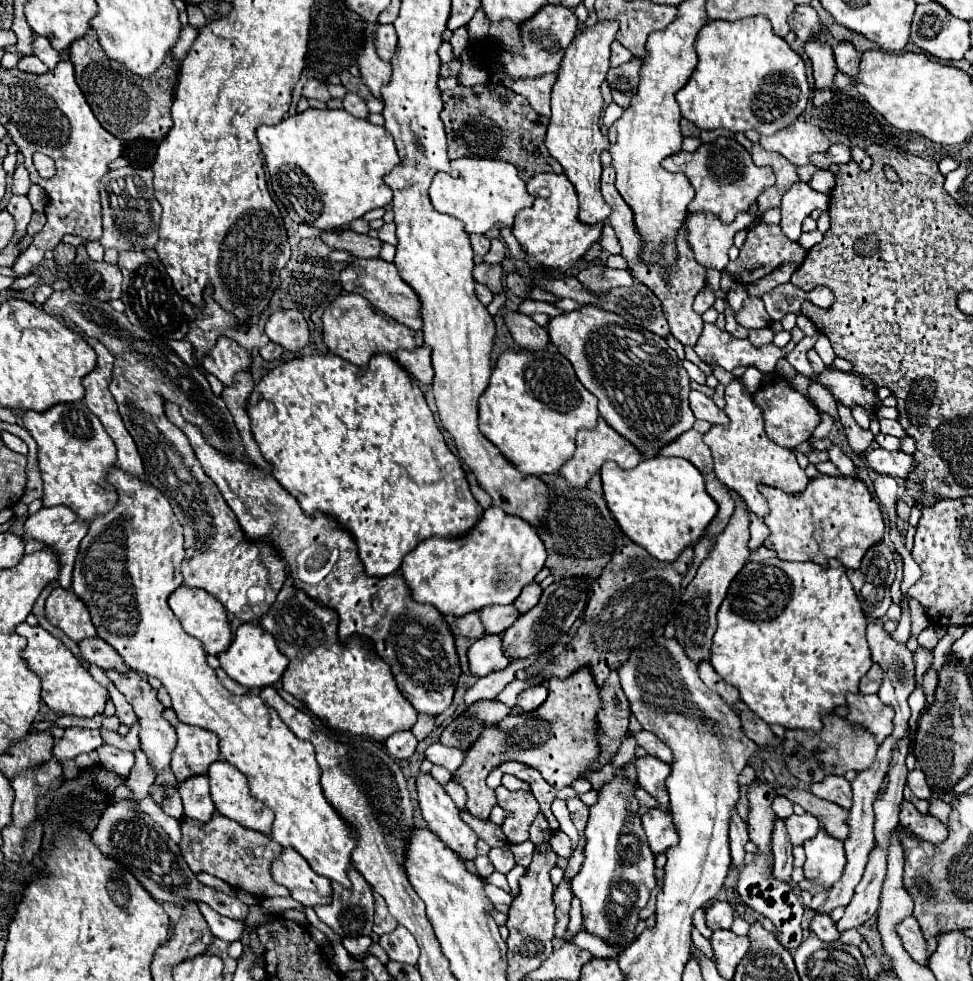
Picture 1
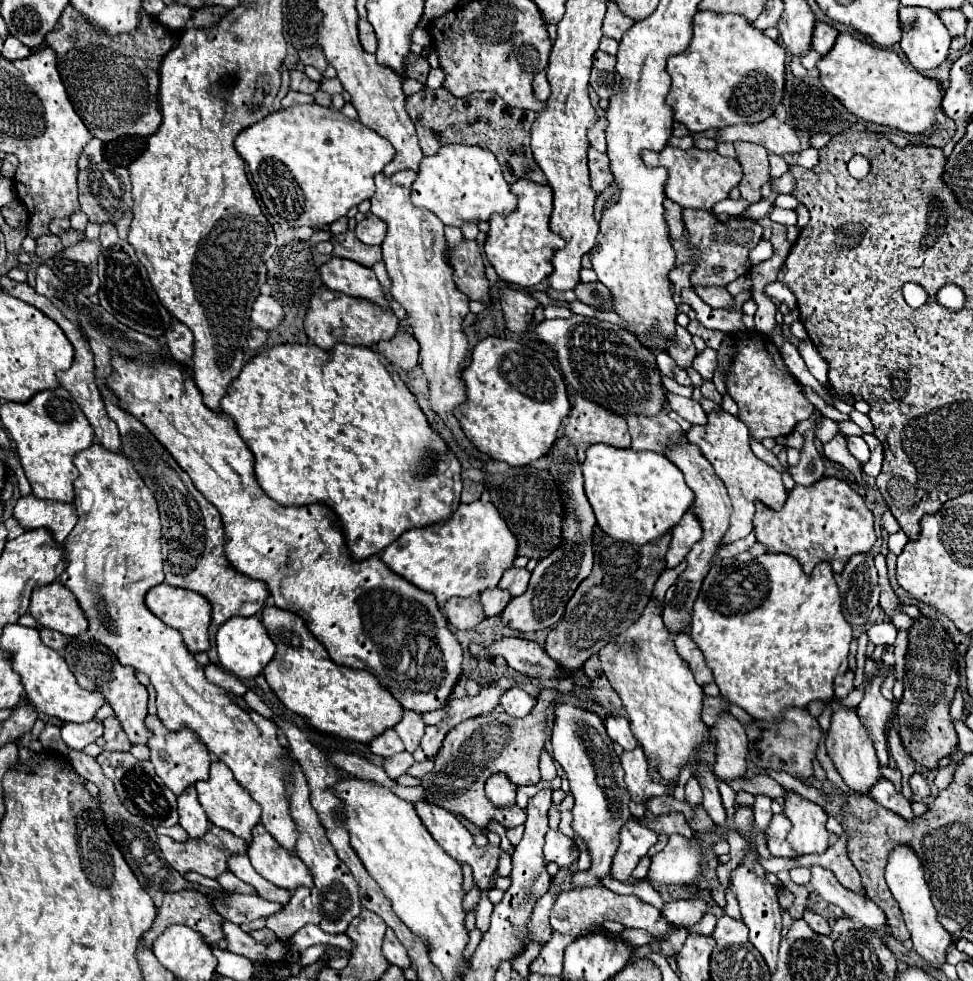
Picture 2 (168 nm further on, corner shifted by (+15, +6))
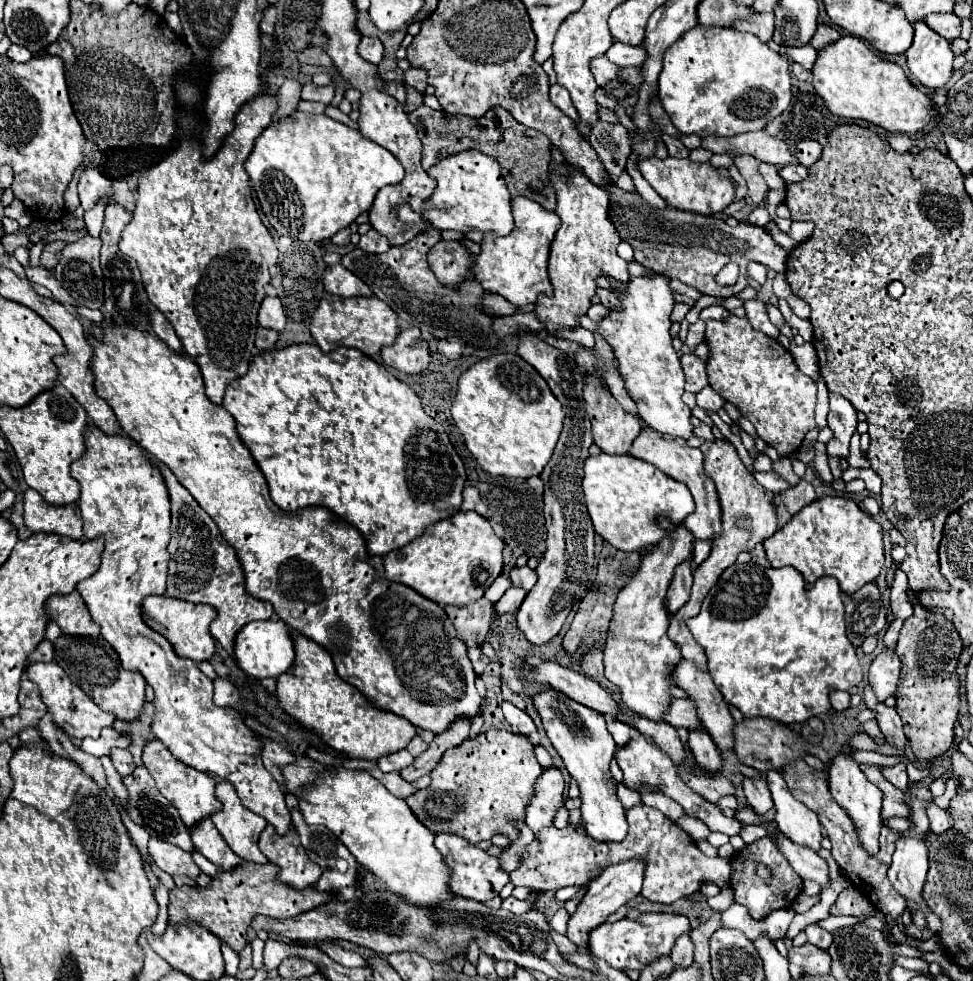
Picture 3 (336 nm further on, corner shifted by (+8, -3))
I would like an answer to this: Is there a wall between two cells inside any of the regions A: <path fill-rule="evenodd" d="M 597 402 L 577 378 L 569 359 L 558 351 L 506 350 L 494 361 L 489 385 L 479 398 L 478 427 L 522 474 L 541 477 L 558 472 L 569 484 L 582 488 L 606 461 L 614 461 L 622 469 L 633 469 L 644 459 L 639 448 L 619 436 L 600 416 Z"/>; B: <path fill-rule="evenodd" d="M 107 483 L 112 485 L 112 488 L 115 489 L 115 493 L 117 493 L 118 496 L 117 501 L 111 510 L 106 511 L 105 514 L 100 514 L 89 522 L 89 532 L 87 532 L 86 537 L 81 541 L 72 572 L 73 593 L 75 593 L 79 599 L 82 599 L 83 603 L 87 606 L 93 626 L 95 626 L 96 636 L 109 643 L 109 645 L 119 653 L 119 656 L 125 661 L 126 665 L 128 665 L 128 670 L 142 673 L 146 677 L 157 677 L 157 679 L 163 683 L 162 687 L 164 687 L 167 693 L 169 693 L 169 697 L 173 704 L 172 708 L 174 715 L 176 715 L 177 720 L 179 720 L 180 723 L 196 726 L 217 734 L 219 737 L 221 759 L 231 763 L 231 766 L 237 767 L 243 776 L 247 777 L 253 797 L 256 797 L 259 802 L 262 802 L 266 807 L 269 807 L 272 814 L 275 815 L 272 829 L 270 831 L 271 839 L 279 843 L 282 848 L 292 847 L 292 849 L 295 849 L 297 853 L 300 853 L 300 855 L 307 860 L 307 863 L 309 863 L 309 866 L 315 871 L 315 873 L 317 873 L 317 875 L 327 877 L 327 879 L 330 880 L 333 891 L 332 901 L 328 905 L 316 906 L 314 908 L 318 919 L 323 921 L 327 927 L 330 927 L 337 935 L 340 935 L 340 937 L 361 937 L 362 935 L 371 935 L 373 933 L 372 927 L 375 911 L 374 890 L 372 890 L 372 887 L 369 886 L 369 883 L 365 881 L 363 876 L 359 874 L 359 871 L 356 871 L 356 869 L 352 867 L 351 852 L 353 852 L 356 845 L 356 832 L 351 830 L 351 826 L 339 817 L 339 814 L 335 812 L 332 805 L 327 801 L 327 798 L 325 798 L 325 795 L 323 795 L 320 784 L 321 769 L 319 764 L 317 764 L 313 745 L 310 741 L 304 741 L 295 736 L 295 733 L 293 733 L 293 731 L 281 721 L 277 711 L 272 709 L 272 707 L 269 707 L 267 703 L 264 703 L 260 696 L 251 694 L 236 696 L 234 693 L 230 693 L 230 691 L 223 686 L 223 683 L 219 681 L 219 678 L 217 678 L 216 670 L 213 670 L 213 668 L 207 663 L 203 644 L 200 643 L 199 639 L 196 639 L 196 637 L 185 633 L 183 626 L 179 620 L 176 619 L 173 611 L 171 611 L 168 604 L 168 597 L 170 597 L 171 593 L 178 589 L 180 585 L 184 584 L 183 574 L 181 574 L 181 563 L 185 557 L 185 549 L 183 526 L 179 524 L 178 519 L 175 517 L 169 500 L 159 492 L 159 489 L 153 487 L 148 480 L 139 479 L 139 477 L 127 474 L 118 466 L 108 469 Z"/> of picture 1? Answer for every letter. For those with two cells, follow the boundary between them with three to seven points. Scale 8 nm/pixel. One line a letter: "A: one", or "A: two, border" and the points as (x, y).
A: two, border (600, 416), (596, 419), (595, 426), (582, 428), (577, 433), (574, 450), (558, 472)
B: two, border (351, 866), (347, 870), (350, 880), (349, 887), (335, 880), (330, 880)

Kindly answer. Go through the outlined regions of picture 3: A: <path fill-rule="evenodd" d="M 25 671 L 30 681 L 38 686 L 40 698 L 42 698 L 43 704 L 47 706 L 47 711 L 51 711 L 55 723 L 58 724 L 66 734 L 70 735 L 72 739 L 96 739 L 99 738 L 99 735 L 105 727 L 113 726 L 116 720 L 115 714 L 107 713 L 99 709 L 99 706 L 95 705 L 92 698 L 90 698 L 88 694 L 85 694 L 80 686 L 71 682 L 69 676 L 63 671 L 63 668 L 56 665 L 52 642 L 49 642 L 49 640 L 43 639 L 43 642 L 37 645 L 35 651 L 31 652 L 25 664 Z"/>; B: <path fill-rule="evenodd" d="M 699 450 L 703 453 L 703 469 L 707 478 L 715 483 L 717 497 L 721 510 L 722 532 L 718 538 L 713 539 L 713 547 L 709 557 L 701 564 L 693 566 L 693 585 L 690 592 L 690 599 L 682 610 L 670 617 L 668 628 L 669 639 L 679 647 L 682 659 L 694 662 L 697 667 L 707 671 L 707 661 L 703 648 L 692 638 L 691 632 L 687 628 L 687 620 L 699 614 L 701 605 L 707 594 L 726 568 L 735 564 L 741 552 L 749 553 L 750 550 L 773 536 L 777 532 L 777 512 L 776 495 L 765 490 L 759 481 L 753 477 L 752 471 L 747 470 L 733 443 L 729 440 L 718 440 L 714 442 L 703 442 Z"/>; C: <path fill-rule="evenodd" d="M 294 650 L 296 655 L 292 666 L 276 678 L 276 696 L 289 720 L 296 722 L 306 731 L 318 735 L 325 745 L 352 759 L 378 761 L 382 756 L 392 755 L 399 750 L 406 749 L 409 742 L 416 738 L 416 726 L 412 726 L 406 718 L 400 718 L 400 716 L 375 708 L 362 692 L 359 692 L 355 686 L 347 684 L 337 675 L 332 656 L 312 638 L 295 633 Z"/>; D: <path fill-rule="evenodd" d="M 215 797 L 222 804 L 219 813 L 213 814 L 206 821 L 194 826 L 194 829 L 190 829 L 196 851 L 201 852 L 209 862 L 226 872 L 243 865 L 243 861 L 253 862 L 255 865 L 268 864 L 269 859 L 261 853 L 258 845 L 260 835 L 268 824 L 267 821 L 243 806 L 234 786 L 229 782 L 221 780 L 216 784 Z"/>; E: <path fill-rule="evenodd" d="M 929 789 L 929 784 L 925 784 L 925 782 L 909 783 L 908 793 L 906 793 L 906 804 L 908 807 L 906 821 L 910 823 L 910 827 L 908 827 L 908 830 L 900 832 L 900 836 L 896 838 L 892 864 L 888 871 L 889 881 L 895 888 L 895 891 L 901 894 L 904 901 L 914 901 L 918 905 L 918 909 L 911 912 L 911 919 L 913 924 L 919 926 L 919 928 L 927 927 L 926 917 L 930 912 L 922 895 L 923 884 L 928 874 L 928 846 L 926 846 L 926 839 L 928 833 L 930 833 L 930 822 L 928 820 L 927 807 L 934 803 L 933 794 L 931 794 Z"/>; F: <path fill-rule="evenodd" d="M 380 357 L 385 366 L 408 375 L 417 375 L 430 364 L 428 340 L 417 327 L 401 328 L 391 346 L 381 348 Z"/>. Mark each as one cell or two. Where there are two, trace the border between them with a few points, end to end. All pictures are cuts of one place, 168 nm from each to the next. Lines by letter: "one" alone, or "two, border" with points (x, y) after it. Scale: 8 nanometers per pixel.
A: two, border (54, 661), (35, 661), (25, 668)
B: one
C: one
D: two, border (209, 819), (225, 843), (243, 860)
E: one
F: one

